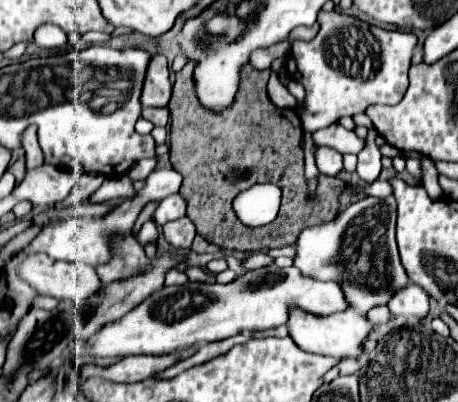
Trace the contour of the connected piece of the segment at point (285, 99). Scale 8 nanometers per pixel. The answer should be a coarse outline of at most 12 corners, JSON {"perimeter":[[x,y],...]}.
{"perimeter":[[270,75],[270,99],[278,107],[294,107],[294,97],[280,83]]}

